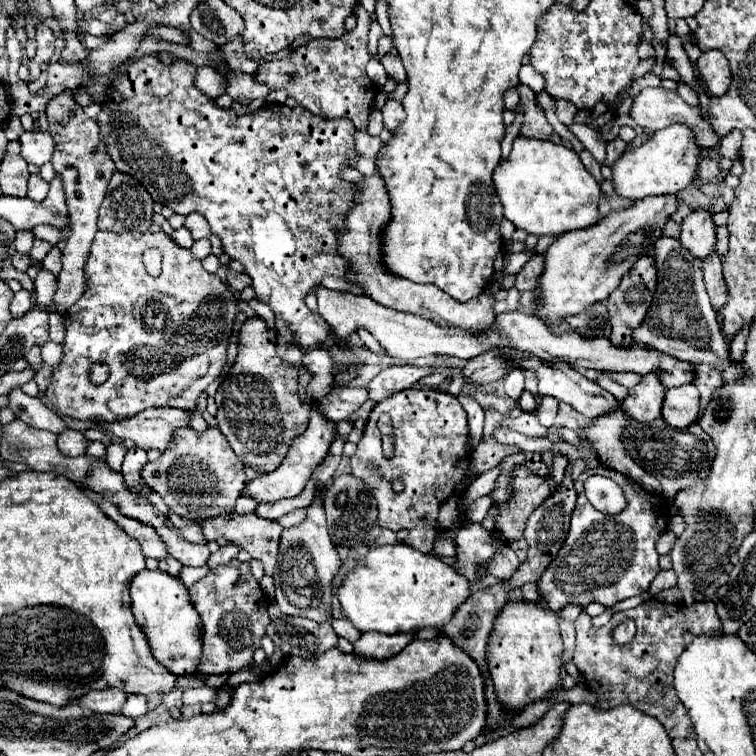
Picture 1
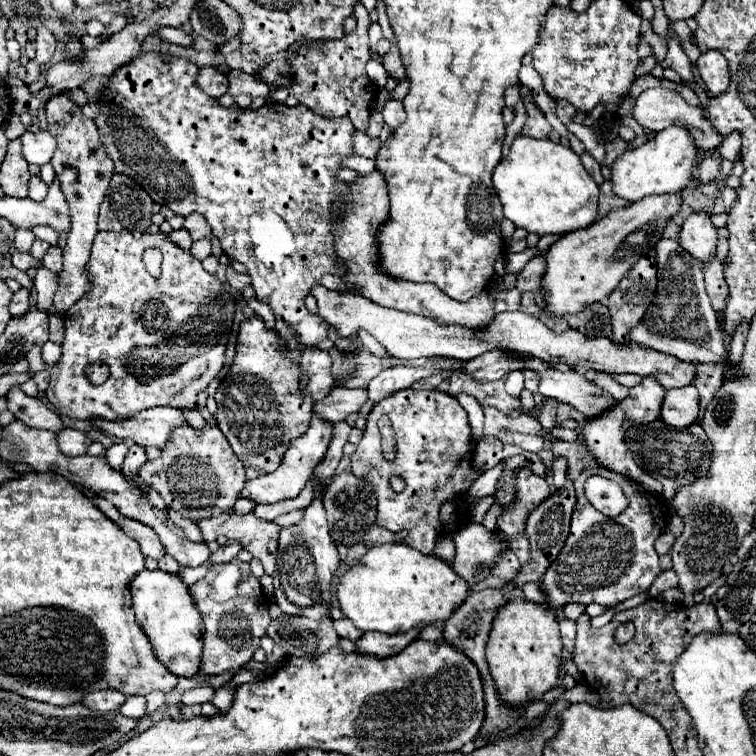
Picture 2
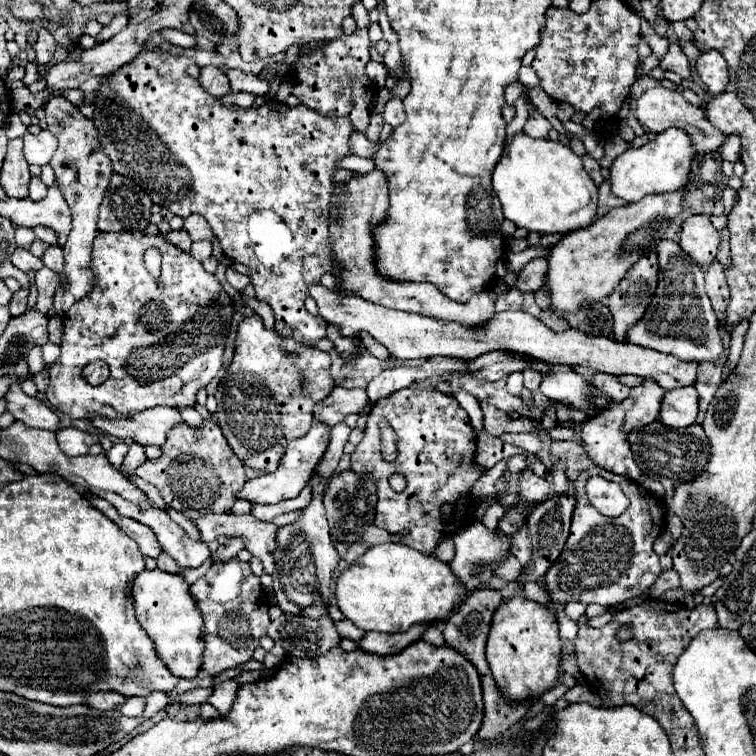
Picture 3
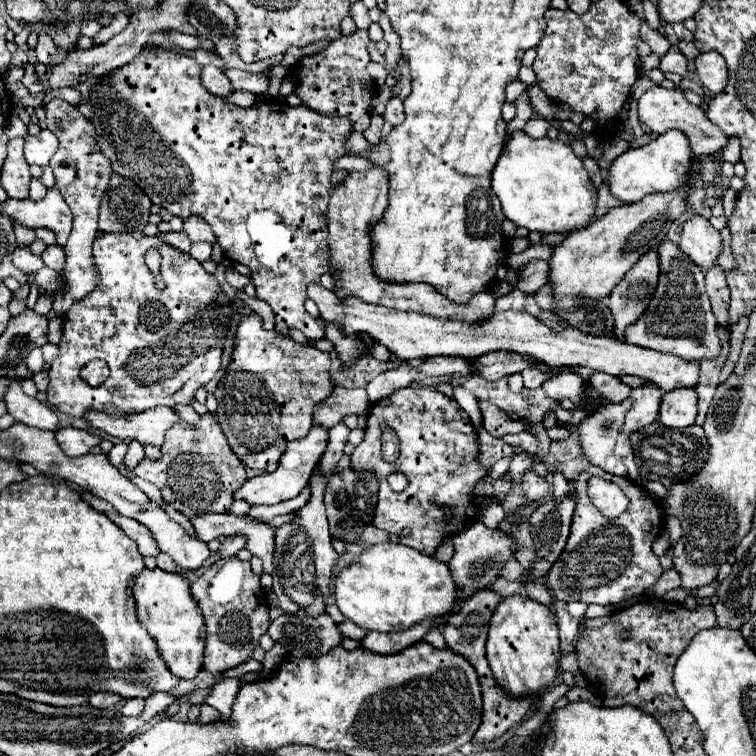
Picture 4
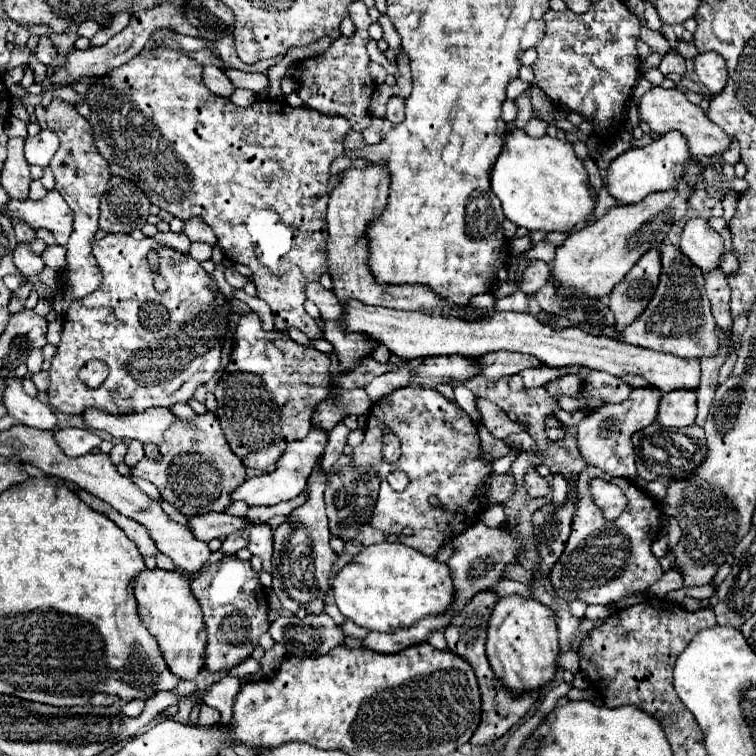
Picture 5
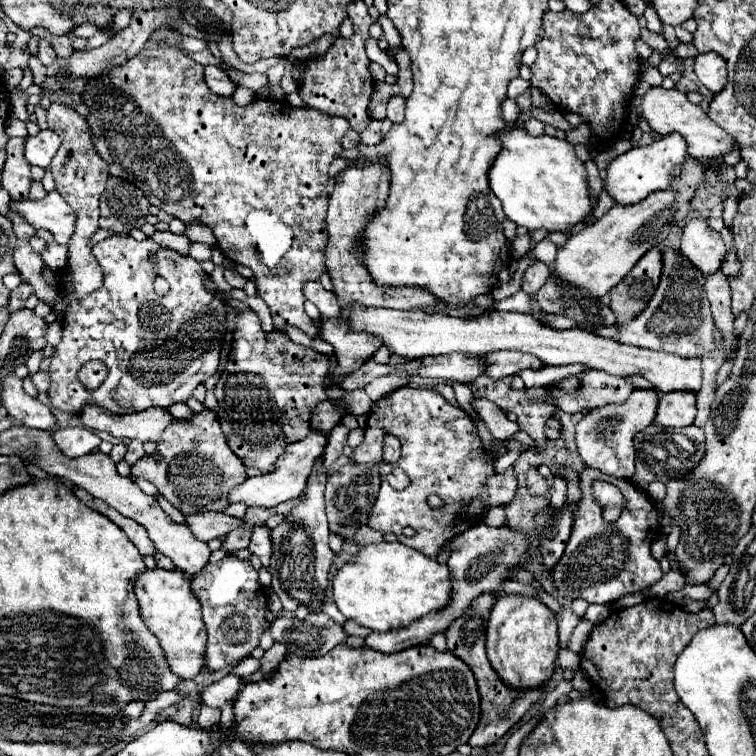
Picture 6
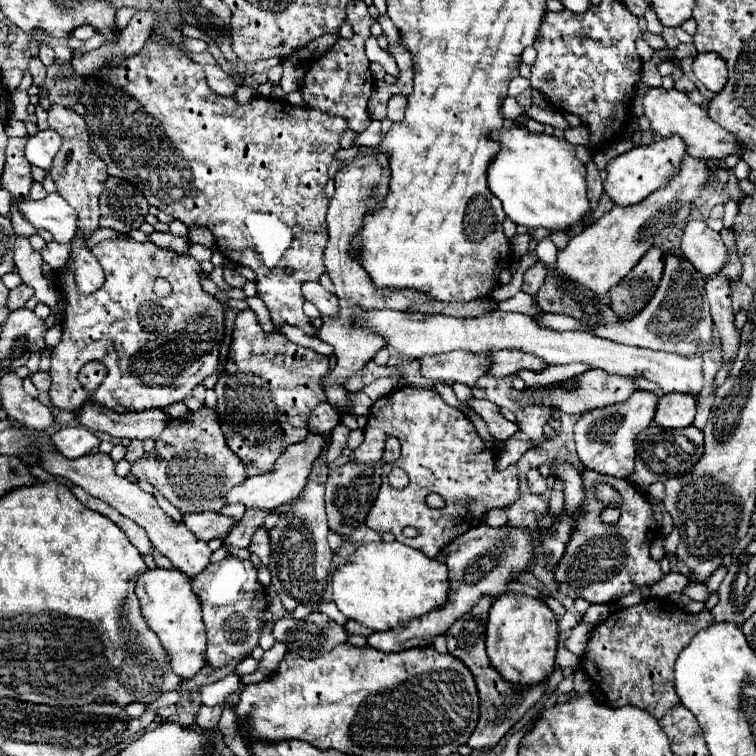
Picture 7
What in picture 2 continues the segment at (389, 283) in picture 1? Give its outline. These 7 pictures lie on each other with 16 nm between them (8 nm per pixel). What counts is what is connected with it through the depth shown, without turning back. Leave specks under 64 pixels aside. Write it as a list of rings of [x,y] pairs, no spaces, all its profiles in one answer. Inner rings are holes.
[[[374,170],[368,176],[360,176],[358,180],[350,182],[348,188],[348,198],[346,198],[346,210],[342,212],[344,216],[340,224],[332,224],[332,236],[334,236],[334,250],[336,256],[344,262],[346,272],[344,272],[344,282],[348,292],[356,290],[360,296],[382,304],[386,308],[394,310],[406,310],[414,312],[420,316],[428,316],[434,320],[440,320],[442,324],[460,324],[464,328],[484,328],[486,324],[492,322],[494,318],[494,300],[496,294],[492,290],[484,290],[478,296],[472,296],[466,304],[452,300],[450,296],[444,296],[434,284],[416,284],[416,282],[402,282],[402,280],[392,280],[386,278],[378,268],[376,268],[376,228],[382,224],[382,220],[388,218],[388,188],[384,174]]]

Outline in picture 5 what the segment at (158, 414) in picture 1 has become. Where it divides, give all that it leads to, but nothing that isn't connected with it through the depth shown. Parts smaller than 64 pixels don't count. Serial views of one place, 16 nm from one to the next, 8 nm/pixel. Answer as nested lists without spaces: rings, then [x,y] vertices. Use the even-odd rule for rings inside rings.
[[[88,408],[82,416],[84,424],[94,430],[104,430],[116,438],[140,440],[142,444],[162,442],[164,430],[178,418],[168,408],[148,408],[148,412],[138,412],[132,416],[108,416],[98,408]]]

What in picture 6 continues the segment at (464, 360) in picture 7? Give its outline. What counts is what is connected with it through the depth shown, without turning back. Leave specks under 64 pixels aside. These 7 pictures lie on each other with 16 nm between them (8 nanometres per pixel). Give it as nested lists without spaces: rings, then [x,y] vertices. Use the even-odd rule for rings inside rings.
[[[464,352],[424,356],[418,372],[424,378],[472,384],[486,370],[486,364],[484,364],[486,360],[484,358],[486,358],[486,354],[472,356],[472,354],[464,354]]]

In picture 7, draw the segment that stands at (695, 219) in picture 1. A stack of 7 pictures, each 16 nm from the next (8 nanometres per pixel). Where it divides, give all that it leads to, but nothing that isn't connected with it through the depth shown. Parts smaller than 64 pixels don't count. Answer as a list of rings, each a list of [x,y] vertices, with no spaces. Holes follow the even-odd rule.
[[[690,220],[684,228],[682,244],[680,244],[686,260],[708,278],[722,272],[728,264],[728,250],[718,232],[710,230],[702,220]]]

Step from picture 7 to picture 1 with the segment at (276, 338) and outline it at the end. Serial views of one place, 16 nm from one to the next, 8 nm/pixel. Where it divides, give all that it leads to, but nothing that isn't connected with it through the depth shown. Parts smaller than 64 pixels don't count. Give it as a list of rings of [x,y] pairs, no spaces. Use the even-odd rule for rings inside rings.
[[[254,316],[248,318],[238,336],[238,356],[230,374],[222,380],[216,392],[218,404],[218,428],[228,438],[234,454],[250,468],[258,472],[274,472],[280,460],[284,460],[290,442],[302,434],[308,426],[308,416],[313,401],[326,396],[334,384],[332,358],[326,350],[314,350],[304,354],[304,368],[308,368],[312,379],[306,398],[298,394],[298,372],[292,364],[280,360],[276,354],[278,336],[276,330],[266,328],[264,320]]]

